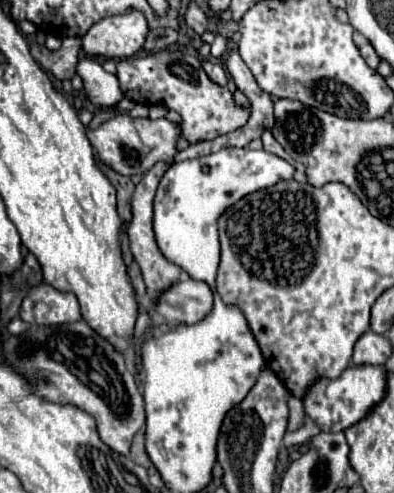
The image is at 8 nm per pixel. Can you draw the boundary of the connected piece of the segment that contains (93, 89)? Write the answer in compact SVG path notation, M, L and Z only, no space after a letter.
M83 57L77 65L77 73L83 79L85 93L95 107L115 107L121 97L121 85L115 75L107 73L95 59Z

